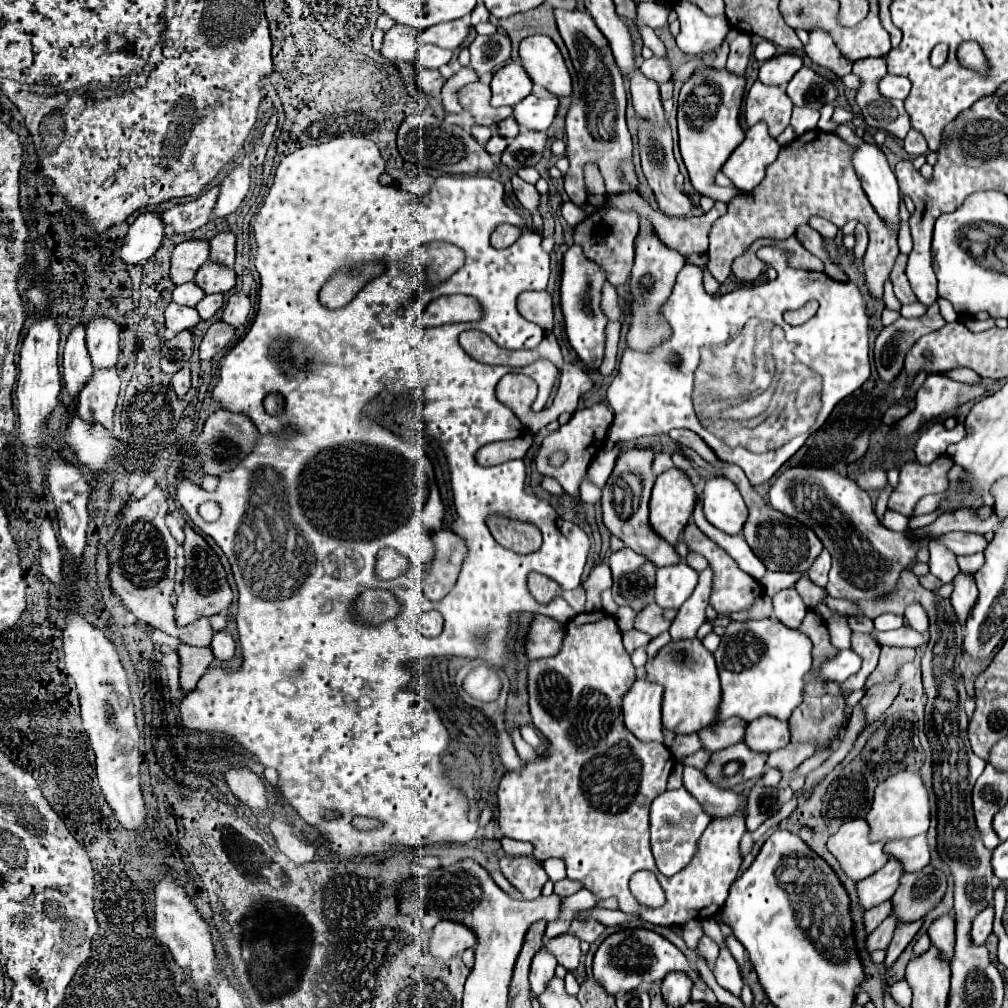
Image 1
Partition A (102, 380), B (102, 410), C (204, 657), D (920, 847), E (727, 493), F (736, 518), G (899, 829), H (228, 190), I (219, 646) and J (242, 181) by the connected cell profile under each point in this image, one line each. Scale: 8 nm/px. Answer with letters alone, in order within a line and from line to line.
A B
C
D
E F
G
H J
I

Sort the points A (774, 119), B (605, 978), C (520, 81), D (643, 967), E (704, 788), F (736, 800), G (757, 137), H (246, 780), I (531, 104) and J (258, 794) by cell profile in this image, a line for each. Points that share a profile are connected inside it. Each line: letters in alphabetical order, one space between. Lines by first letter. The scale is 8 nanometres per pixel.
A
B D
C
E F
G
H J
I

